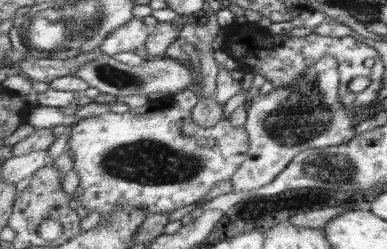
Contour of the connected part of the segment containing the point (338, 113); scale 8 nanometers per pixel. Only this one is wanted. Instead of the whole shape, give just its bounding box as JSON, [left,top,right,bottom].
[231,56,369,192]

